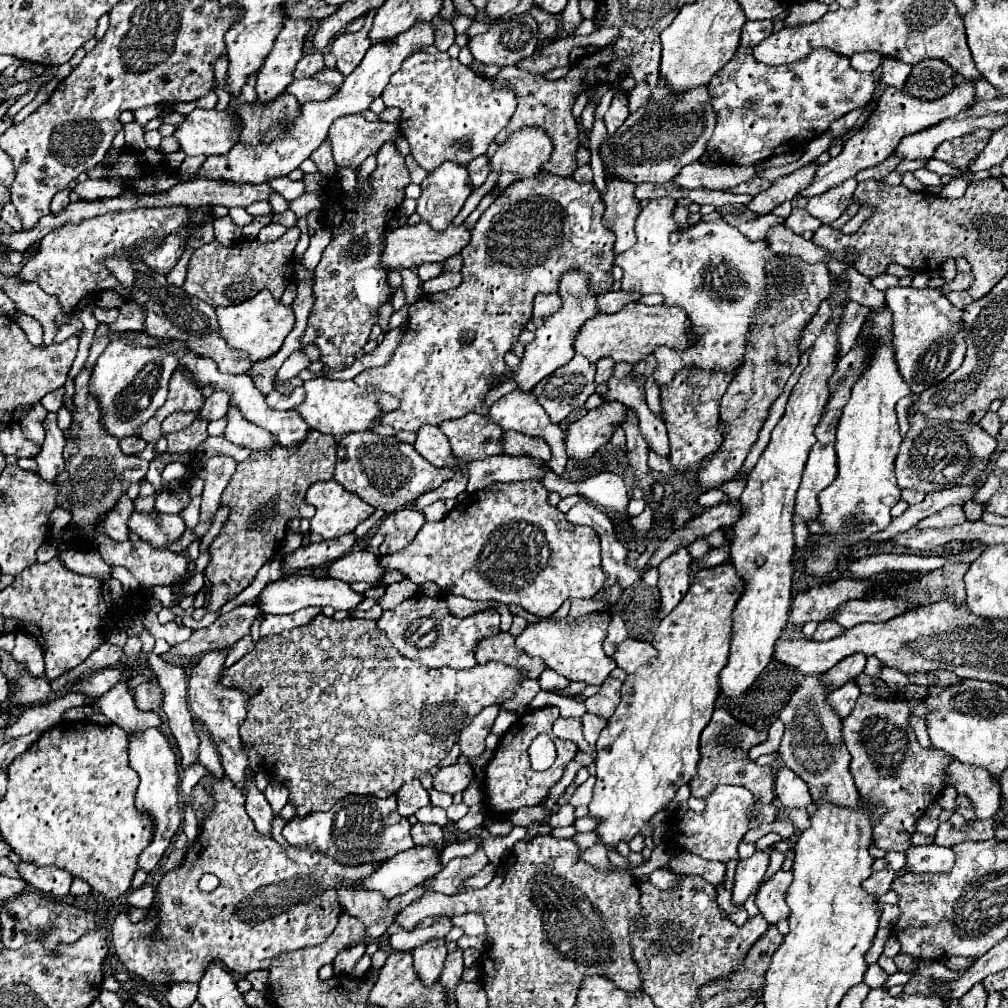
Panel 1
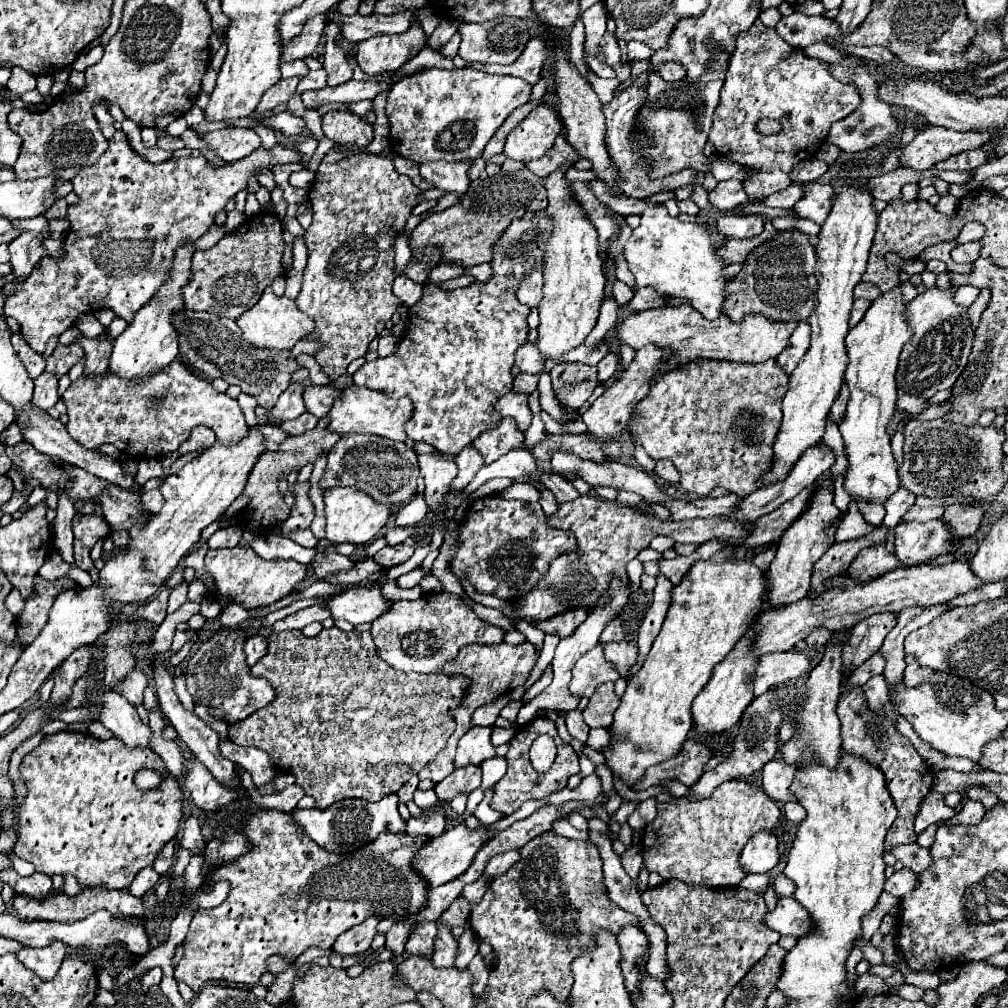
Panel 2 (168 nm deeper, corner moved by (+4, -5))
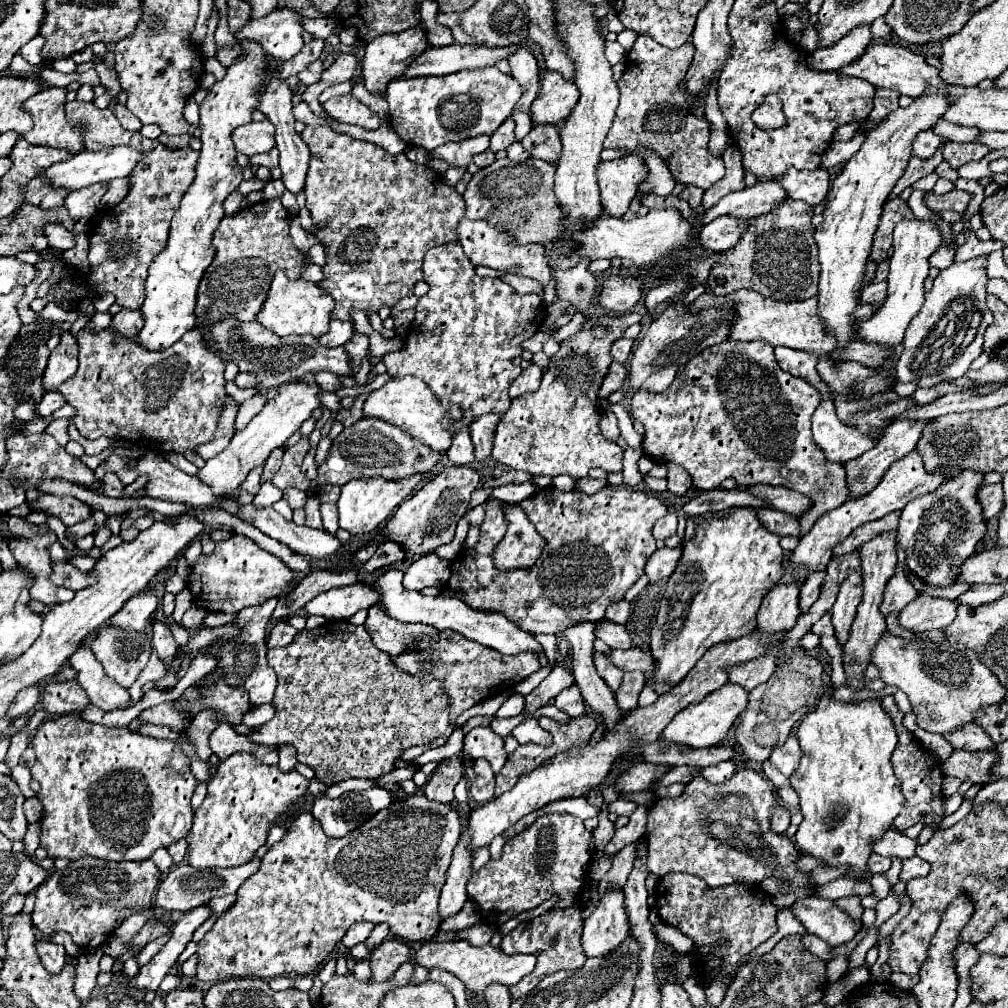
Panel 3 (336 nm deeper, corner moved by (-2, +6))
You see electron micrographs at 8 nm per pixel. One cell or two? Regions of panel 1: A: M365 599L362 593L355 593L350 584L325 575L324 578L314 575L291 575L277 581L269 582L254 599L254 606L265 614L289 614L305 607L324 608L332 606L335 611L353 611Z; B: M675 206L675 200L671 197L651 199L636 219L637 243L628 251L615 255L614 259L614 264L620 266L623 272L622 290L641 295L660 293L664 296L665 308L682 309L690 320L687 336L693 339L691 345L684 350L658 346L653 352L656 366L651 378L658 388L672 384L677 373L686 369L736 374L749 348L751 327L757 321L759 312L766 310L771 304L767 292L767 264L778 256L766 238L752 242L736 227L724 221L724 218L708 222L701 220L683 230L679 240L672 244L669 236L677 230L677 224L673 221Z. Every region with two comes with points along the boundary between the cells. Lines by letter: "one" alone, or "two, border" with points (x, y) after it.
A: one
B: one

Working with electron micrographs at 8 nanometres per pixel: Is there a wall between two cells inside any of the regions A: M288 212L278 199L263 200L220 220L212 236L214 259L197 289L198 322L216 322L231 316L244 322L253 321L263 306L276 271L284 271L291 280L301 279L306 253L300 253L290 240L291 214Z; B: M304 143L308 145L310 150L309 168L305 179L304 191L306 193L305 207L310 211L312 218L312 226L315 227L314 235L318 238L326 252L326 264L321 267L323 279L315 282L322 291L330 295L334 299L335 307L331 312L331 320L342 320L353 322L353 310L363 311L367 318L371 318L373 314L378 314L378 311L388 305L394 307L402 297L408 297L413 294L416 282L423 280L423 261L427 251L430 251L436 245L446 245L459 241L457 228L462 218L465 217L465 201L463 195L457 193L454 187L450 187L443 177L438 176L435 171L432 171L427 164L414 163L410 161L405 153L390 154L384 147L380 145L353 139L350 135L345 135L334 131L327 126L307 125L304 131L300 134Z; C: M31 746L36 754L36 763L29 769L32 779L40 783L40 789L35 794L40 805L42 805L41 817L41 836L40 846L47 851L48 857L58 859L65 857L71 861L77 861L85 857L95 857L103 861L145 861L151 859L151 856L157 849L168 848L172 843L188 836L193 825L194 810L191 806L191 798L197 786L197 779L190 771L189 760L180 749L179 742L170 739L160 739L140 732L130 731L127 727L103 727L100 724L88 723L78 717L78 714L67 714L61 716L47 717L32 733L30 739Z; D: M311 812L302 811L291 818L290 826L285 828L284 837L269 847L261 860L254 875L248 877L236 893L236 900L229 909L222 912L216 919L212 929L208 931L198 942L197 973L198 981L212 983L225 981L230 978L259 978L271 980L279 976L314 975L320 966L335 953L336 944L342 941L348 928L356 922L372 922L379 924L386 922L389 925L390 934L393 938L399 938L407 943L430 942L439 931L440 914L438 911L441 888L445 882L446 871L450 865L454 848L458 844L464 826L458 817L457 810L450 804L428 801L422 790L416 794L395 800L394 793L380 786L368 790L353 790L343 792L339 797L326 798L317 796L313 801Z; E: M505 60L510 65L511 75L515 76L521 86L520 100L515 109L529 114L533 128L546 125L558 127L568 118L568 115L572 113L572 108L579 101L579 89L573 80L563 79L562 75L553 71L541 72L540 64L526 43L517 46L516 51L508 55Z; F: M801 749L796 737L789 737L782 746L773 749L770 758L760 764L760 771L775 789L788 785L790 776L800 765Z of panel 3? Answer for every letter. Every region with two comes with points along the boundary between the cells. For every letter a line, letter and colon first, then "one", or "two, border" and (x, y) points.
A: one
B: one
C: one
D: two, border (395, 800), (356, 828), (339, 837), (327, 834), (311, 812)
E: two, border (542, 72), (538, 92), (531, 101), (529, 113)
F: two, border (769, 758), (769, 761), (788, 778)

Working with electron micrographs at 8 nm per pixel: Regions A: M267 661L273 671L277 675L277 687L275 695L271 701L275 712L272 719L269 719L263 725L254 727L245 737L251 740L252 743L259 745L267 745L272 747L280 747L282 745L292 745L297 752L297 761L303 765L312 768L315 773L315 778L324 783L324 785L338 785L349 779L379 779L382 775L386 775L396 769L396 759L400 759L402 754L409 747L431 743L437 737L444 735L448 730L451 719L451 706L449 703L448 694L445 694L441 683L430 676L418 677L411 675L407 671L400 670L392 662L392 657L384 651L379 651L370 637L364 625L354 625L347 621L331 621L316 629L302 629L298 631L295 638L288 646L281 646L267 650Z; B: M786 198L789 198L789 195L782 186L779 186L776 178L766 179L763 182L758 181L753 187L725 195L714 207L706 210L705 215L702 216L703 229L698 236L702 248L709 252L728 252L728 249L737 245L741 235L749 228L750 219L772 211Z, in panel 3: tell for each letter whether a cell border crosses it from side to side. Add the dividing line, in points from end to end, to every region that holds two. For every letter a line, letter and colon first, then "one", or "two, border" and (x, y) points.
A: one
B: two, border (748, 220), (733, 214), (724, 213), (703, 226)

